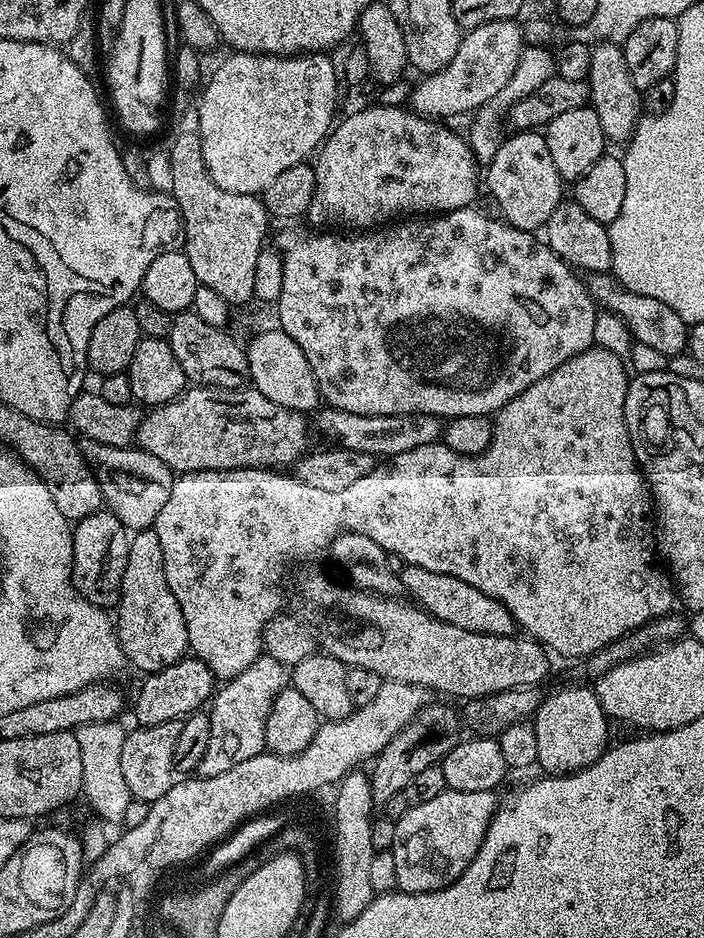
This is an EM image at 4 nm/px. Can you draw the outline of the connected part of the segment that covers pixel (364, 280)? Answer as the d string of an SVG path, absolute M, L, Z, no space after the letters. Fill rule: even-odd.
M469 206L433 215L431 219L408 218L391 226L377 227L371 234L335 236L328 232L332 230L299 232L292 228L296 226L288 226L285 232L277 234L276 240L274 236L275 247L284 256L282 294L274 308L280 315L278 327L302 346L302 354L306 354L306 362L310 362L310 370L314 370L316 385L325 405L350 414L434 414L441 418L470 414L492 416L506 406L506 402L522 394L526 386L534 386L538 378L546 378L546 374L562 366L562 362L593 347L598 308L585 281L569 268L565 260L553 254L543 239L513 228L503 219L493 216L479 212L476 206Z

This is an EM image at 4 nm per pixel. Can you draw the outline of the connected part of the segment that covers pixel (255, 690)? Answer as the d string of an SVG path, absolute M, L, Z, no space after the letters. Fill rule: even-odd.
M261 654L257 660L250 662L250 666L246 666L246 670L242 670L242 674L225 679L221 684L224 685L215 689L210 701L210 746L206 746L206 754L198 769L202 776L222 774L230 770L230 766L238 766L238 762L246 762L246 758L254 758L265 751L266 718L270 714L270 706L274 706L274 698L278 698L280 691L286 687L286 668L267 654Z

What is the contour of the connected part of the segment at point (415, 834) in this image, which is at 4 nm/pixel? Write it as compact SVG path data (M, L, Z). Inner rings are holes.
M446 790L438 794L438 798L430 798L430 802L409 806L406 814L396 820L394 842L390 849L394 854L396 888L402 892L437 892L453 884L468 869L486 838L486 830L498 807L496 795L495 791L486 790Z

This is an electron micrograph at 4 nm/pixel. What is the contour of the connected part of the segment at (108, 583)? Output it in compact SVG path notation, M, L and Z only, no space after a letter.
M101 510L75 521L72 530L72 585L86 602L105 610L120 602L130 533L112 512Z

